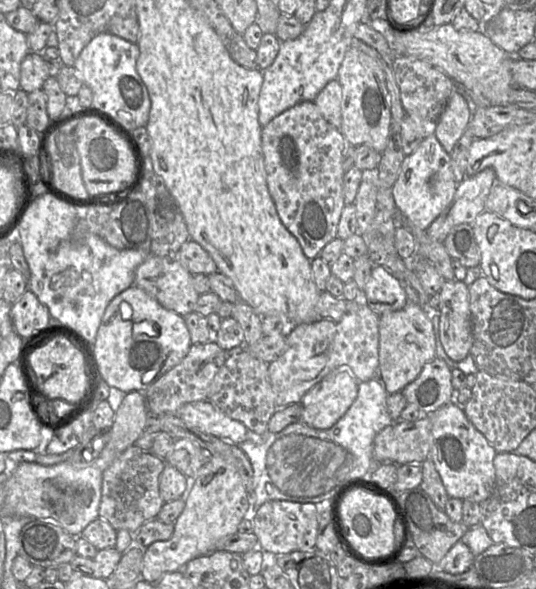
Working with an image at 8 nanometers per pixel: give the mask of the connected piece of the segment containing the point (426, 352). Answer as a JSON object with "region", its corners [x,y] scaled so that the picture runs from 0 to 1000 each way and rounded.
{"region":[[[761,509],[752,525],[709,537],[705,645],[724,669],[748,666],[782,638],[789,621],[812,606],[813,577],[800,530]]]}

